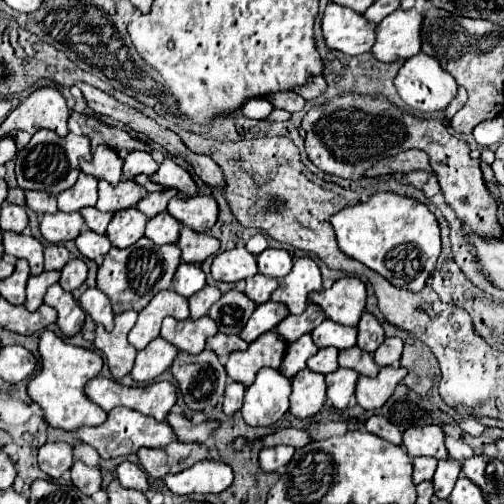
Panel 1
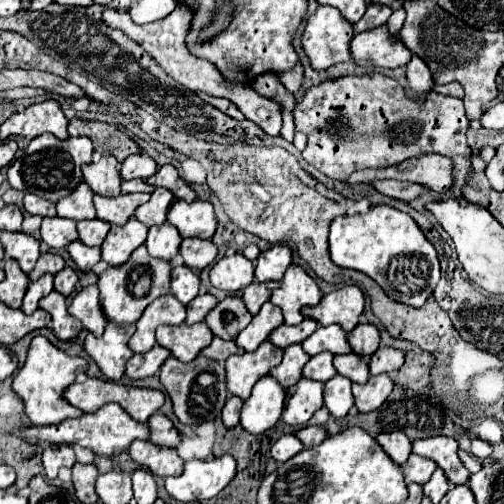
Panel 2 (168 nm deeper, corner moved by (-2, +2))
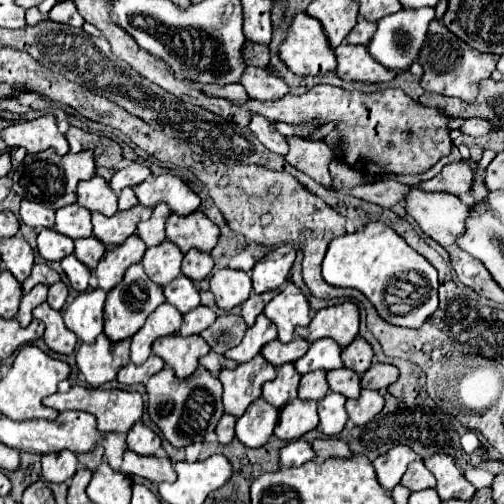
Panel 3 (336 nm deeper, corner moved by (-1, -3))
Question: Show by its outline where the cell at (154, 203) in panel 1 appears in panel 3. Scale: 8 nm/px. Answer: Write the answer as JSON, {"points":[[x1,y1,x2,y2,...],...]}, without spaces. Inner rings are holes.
{"points":[[158,204,152,216,138,224,136,234,146,242,146,246,156,246,164,240,164,222,170,216,170,208,166,204]]}

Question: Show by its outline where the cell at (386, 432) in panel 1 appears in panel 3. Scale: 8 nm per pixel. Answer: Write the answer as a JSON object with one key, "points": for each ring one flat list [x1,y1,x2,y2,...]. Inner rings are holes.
{"points":[[398,444,396,448,388,450,384,456,378,456,374,460,374,468,380,484,384,484,386,490,392,490,394,486,398,486,402,474,406,472,406,466,416,458,418,456,406,444]]}

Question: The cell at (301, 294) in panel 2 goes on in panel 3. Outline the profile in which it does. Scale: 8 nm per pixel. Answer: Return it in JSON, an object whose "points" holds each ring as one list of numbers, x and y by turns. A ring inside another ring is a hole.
{"points":[[286,282,280,294,266,304,264,314,278,326,278,340,290,342,294,338,296,326,310,324,314,310,310,308,304,292,294,282]]}

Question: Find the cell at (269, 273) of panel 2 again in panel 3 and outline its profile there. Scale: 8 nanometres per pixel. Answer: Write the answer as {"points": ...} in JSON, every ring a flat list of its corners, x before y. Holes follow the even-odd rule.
{"points":[[284,244,276,250,270,250,262,260,258,260,256,266,252,268,254,292,262,294,266,290,280,288,288,278,288,270,290,270,294,258,296,258,294,246]]}

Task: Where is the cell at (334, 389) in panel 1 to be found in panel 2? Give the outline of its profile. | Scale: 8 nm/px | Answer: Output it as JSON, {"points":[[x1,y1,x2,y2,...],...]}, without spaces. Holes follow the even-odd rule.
{"points":[[335,375,333,379,329,379,323,389,323,403,333,417,345,417,353,407,351,381,341,375]]}

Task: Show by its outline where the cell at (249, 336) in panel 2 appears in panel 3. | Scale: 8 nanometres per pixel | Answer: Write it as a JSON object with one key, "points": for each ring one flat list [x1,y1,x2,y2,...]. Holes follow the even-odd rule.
{"points":[[260,314,256,318,256,324,250,326,242,338,242,342,234,348,230,348,224,356,232,358,236,362,248,362,252,360,266,342,276,340,276,324,272,324,272,320,268,320,264,314]]}

